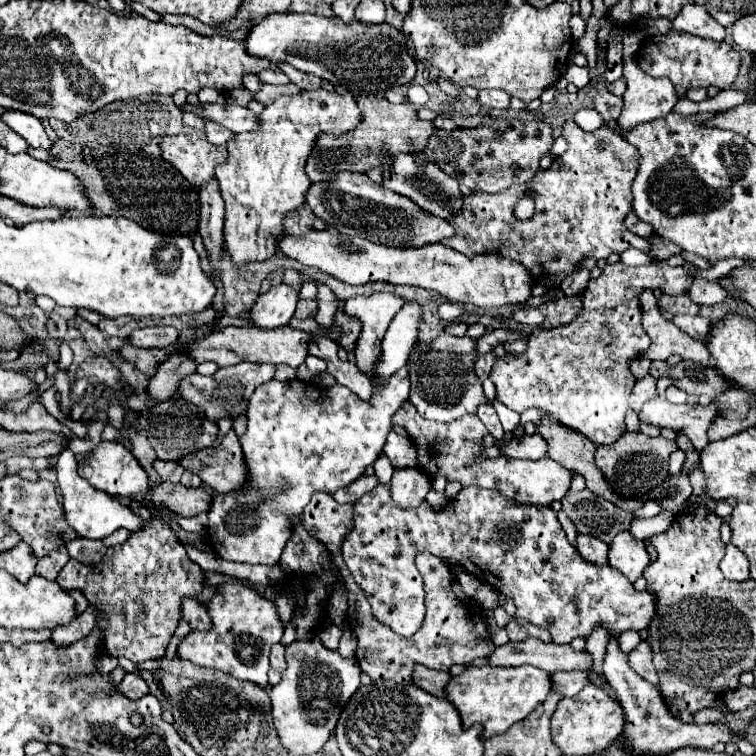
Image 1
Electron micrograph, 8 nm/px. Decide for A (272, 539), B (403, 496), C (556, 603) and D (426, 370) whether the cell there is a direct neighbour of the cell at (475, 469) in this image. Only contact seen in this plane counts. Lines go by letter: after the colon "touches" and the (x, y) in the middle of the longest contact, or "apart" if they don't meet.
A: touches (396, 411)
B: touches (424, 472)
C: touches (506, 495)
D: touches (436, 420)

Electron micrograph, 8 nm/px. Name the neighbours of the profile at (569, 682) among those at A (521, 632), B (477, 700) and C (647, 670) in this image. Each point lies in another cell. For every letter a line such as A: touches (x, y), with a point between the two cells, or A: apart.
A: apart
B: touches (551, 683)
C: apart

